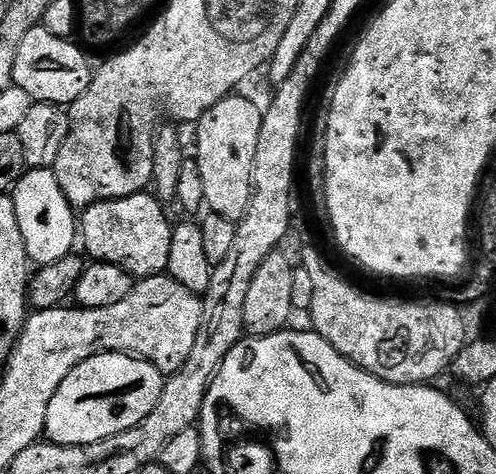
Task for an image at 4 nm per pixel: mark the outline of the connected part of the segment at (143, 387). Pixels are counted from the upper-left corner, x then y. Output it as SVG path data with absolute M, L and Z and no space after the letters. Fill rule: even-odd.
M96 354L74 367L62 380L58 392L54 392L44 425L47 441L60 446L81 446L106 440L106 436L118 436L118 432L126 432L150 416L154 404L158 404L161 385L158 368L144 358Z

